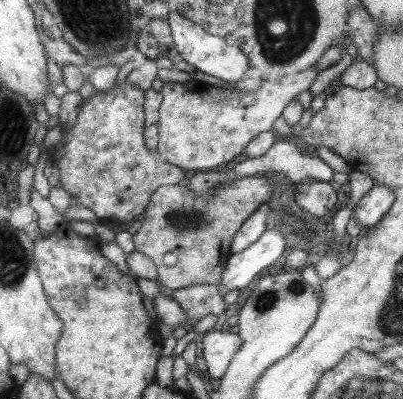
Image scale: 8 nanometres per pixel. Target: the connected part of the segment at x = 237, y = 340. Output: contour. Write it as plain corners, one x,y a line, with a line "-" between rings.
206,331
197,339
201,346
208,375
213,379
221,379
233,354
241,346
241,338
228,331

